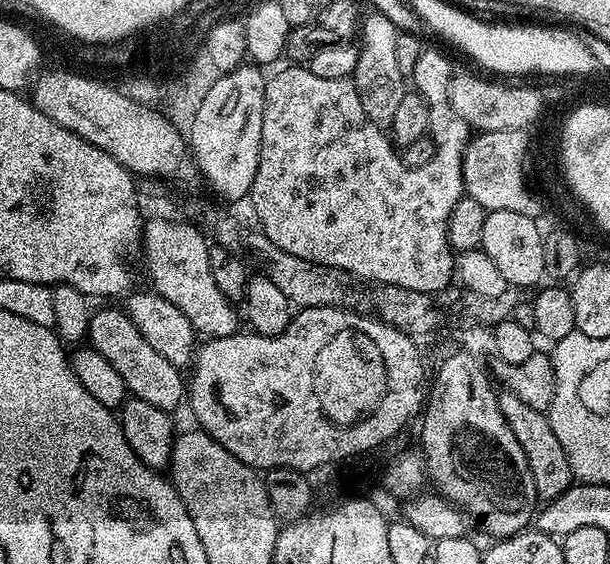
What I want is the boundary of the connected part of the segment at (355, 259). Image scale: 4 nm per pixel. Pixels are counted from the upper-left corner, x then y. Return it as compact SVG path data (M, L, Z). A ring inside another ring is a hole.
M427 46L416 60L412 87L430 107L429 134L434 140L432 161L419 167L406 165L383 128L369 119L350 79L316 77L306 65L286 65L283 71L271 74L264 93L260 161L248 196L260 230L290 255L336 266L372 282L402 286L420 293L451 286L456 275L456 255L446 230L456 201L464 198L462 158L472 138L468 121L452 109L450 83L455 74L456 68L450 64L449 57L434 47Z

